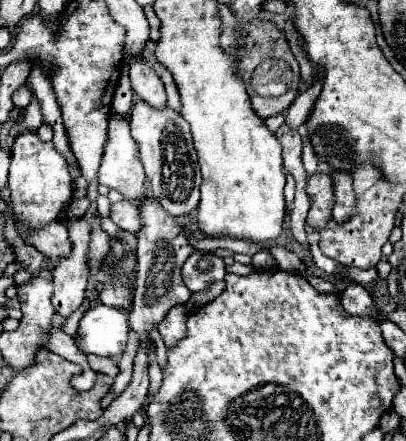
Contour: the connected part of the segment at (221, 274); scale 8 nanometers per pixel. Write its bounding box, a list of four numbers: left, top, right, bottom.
[181,250,225,292]

